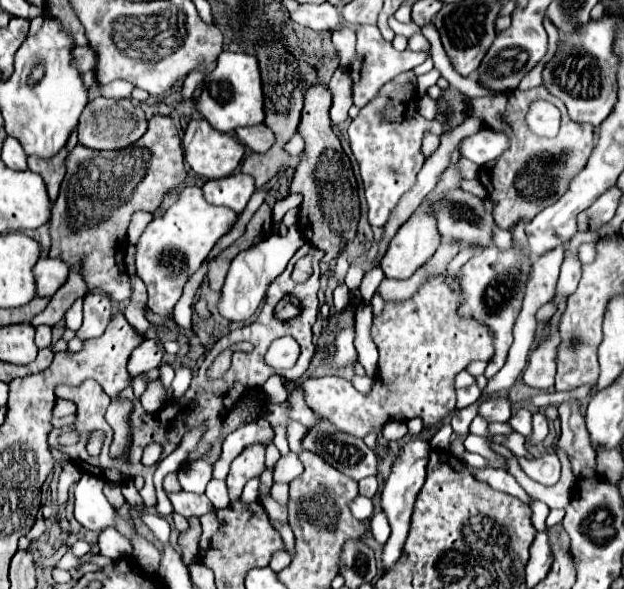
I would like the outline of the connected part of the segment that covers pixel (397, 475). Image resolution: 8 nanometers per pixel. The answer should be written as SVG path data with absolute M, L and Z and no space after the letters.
M411 439L409 443L405 443L401 447L401 453L397 455L393 467L391 467L391 475L385 481L385 487L381 491L381 509L387 515L387 521L391 525L391 537L383 547L383 569L389 571L401 557L403 553L403 545L407 539L407 531L409 531L409 519L413 513L413 503L415 503L415 495L419 493L419 489L425 483L425 465L427 465L427 455L429 455L429 441L423 439Z

